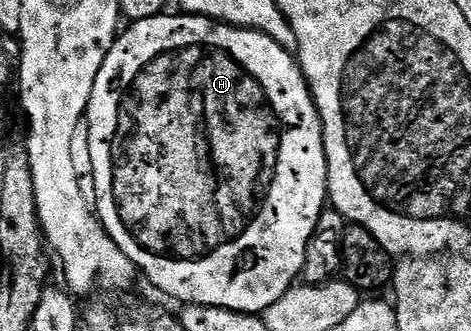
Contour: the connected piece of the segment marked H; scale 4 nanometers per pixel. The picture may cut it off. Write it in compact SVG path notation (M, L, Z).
M167 16L132 22L128 26L130 29L126 33L124 30L109 48L103 67L99 67L99 75L95 75L87 114L91 167L97 192L95 212L119 251L123 251L123 255L127 255L140 272L141 269L145 272L144 280L165 291L174 302L261 315L302 276L307 243L317 229L321 212L327 207L329 164L317 104L309 93L309 83L301 74L296 56L290 50L279 47L275 39L254 29L240 29L237 25L214 21L211 17Z

